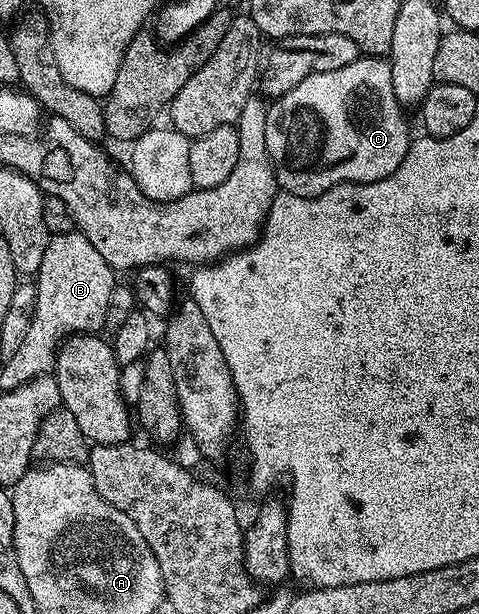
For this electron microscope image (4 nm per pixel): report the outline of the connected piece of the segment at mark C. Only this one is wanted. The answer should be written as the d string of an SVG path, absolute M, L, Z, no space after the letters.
M362 56L355 60L355 64L347 64L347 68L335 68L335 72L319 72L307 76L307 80L295 84L295 88L291 88L291 92L276 99L267 112L267 152L273 161L273 172L277 175L278 187L286 194L317 198L331 187L339 185L340 182L374 182L391 176L391 172L395 172L395 168L399 168L399 164L403 164L409 151L411 133L409 134L409 122L405 119L404 113L406 114L406 111L395 96L395 88L391 84L391 68L384 57Z

